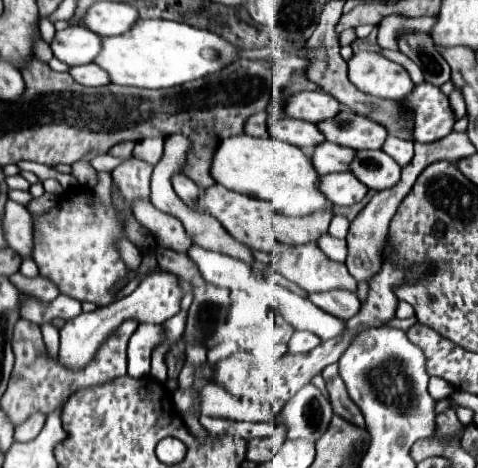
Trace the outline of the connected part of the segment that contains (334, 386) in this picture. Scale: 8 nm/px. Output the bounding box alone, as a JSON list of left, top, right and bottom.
[321,363,365,427]

